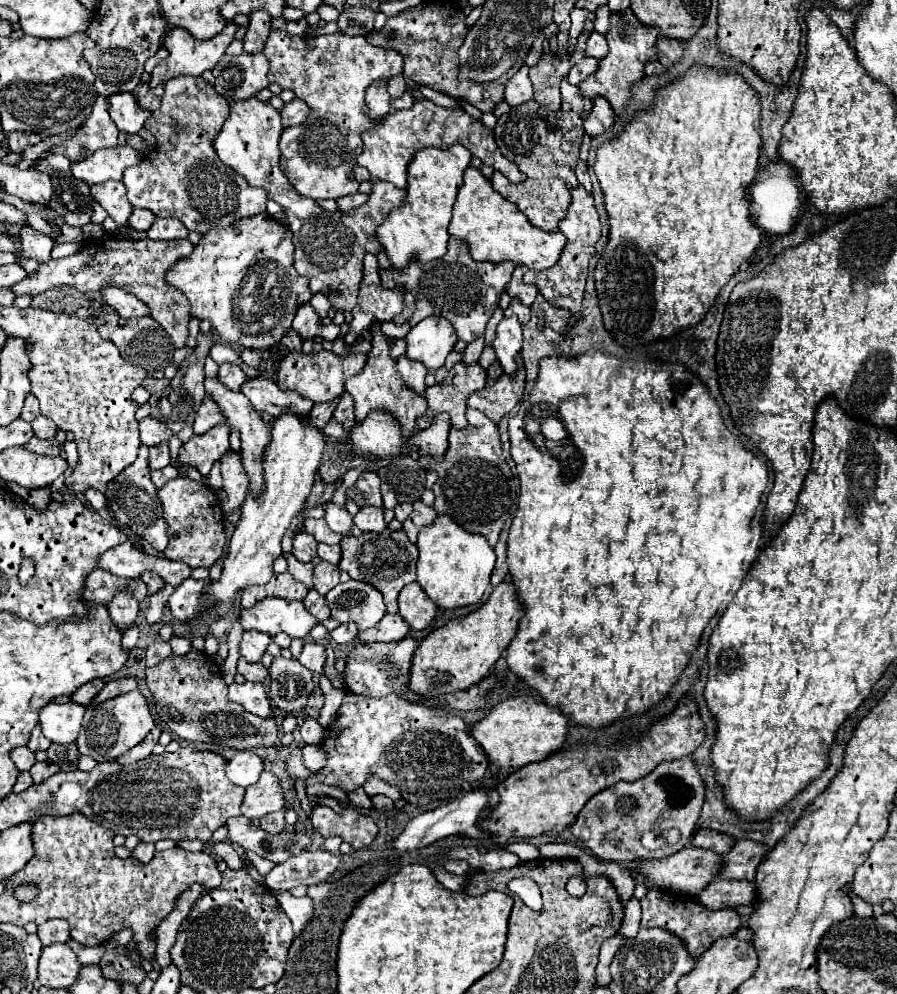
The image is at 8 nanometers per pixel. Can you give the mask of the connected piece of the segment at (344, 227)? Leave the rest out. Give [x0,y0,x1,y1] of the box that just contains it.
[213,97,405,311]

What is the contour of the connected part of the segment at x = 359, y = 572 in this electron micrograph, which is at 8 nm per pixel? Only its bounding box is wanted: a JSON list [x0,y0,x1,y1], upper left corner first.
[339,531,417,613]

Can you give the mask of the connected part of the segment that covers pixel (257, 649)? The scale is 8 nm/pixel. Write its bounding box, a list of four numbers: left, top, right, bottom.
[239,631,271,663]

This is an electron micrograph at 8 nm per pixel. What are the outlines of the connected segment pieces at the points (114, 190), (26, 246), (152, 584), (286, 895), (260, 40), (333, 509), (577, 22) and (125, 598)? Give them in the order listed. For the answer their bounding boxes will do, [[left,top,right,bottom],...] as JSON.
[[91,181,133,227],[21,227,53,263],[141,573,163,595],[277,891,313,933],[243,9,271,53],[321,501,353,537],[569,9,595,37],[109,591,139,631]]

